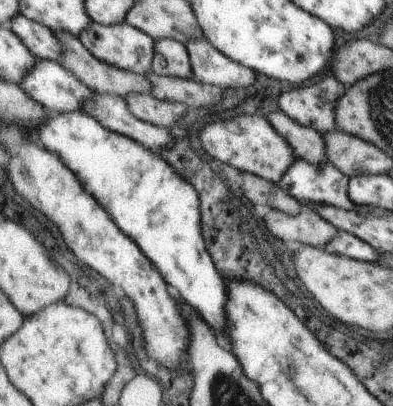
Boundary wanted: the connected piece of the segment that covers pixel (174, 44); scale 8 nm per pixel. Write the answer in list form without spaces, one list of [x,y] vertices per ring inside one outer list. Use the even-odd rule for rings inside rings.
[[[171,38],[158,40],[153,72],[159,76],[193,80],[195,72],[189,47],[177,40],[171,40]]]

